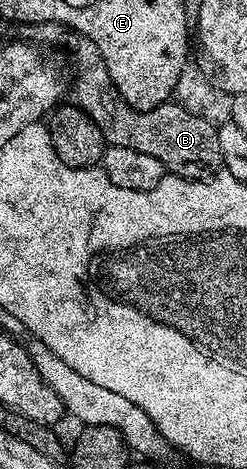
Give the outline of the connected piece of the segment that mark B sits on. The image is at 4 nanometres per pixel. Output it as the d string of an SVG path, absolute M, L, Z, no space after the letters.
M42 22L41 24L21 24L18 31L20 31L19 39L24 42L31 42L37 46L48 46L44 44L65 44L66 47L72 51L72 64L76 67L76 81L71 81L70 84L70 96L74 101L77 108L81 108L85 114L88 115L89 120L99 128L100 133L104 135L105 145L112 145L114 147L126 147L131 150L138 150L139 153L143 153L149 156L150 159L158 159L160 163L164 164L165 169L173 176L181 176L183 180L211 180L217 172L224 168L224 159L222 158L222 146L218 146L218 134L216 133L217 125L211 124L205 118L199 117L198 114L192 114L191 112L184 110L182 106L178 106L171 102L166 104L159 104L157 108L151 108L145 112L139 112L134 106L130 106L126 102L126 98L122 98L122 94L118 94L118 90L114 86L114 82L110 78L108 73L108 63L104 61L104 55L98 50L98 46L94 46L94 42L90 42L90 38L85 32L73 32L70 31L65 24L59 24L58 22Z

